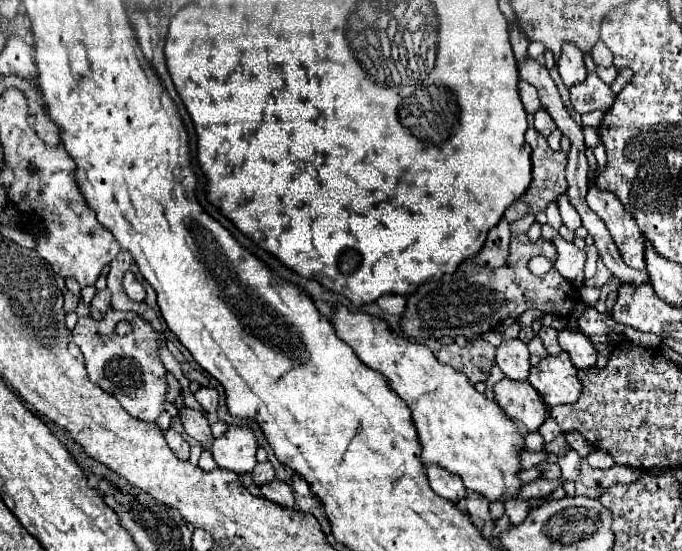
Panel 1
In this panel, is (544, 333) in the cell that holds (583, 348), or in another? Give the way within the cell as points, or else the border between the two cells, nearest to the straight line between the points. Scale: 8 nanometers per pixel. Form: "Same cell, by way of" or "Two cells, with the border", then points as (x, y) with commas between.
Two cells, with the border (558, 332), (557, 341), (558, 344), (561, 346), (562, 351)

